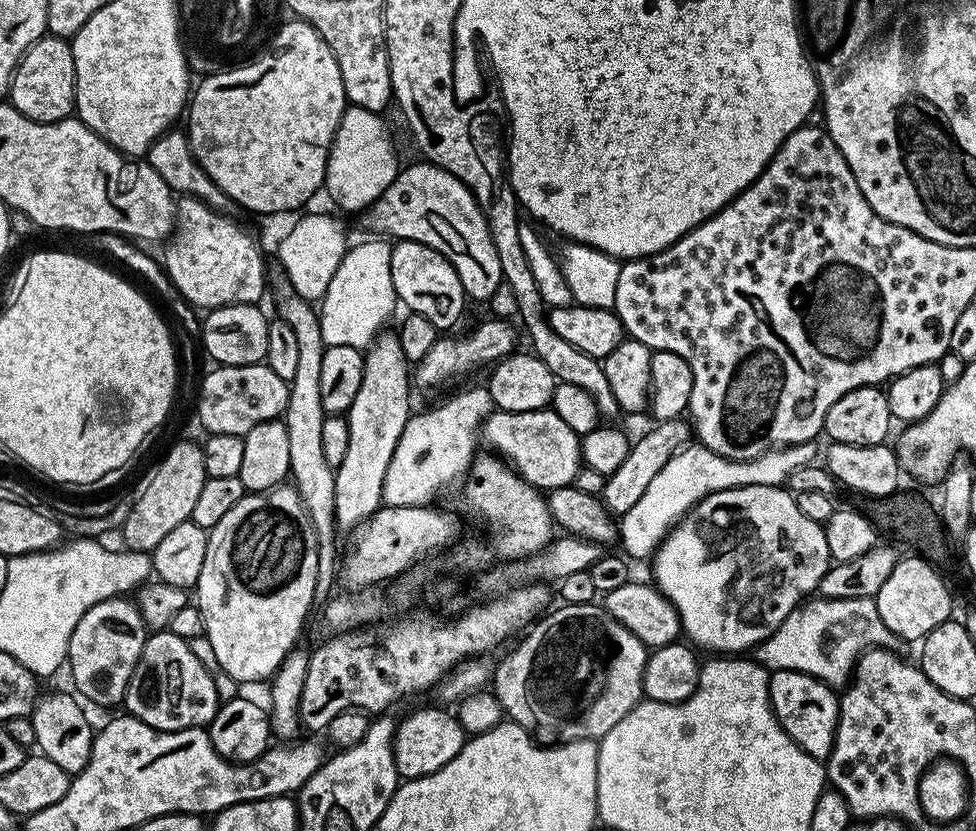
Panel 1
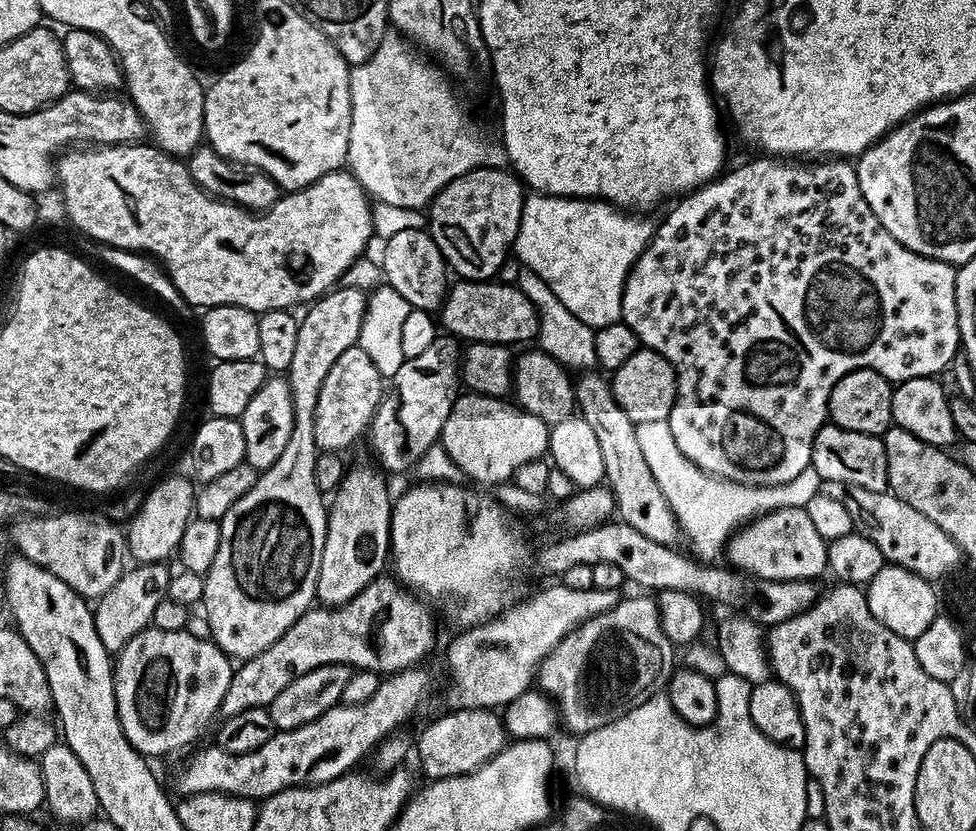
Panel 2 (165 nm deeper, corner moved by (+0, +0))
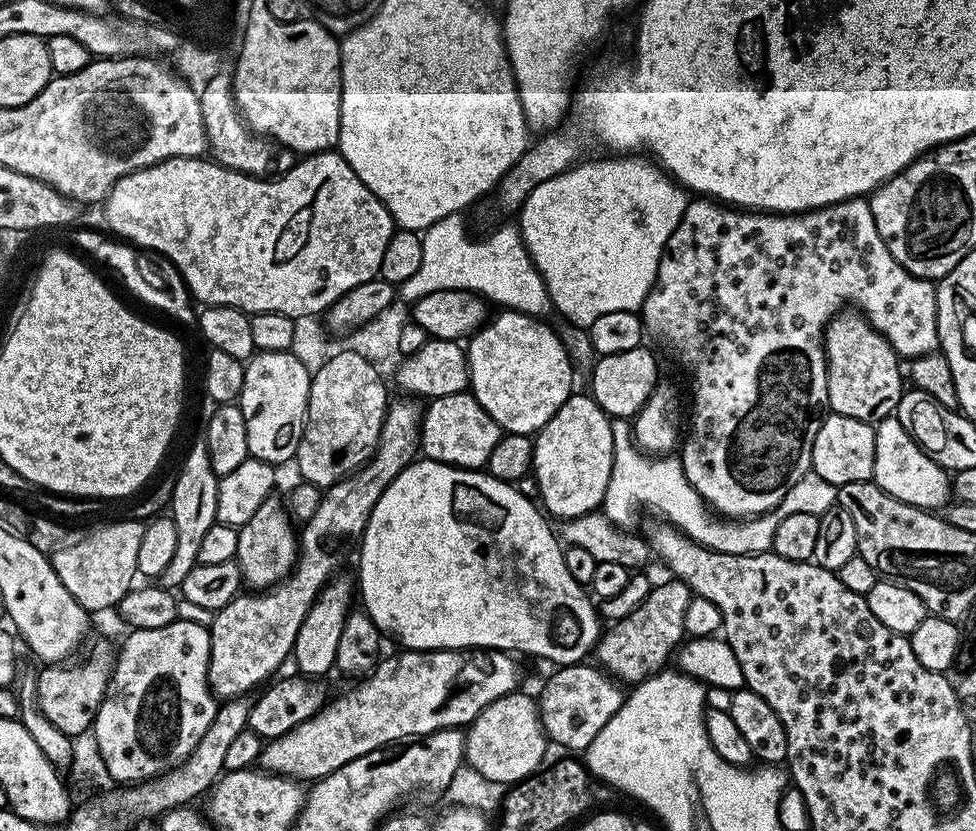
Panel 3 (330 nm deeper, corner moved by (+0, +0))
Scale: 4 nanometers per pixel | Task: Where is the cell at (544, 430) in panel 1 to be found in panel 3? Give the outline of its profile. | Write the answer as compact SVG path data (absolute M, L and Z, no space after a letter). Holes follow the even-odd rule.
M465 390L458 394L446 394L437 400L428 400L422 412L420 421L420 452L427 459L437 460L443 464L453 464L456 468L470 468L480 470L487 465L491 451L498 446L502 430L486 410L472 396L471 391Z

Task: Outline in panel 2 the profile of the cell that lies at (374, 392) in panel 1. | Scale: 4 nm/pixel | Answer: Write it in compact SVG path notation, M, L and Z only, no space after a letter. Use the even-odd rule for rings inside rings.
M356 464L352 468L351 465L331 497L326 542L322 550L322 566L318 566L316 587L316 600L321 605L337 608L350 602L385 571L390 560L394 496L388 493L388 484L384 479L385 473L379 467Z

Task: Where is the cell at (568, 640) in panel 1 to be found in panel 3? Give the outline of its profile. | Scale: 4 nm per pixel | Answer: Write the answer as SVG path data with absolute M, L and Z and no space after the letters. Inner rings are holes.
M668 578L665 584L657 583L634 614L603 629L594 649L595 663L609 676L625 685L628 683L628 686L655 676L667 665L664 664L667 660L669 663L670 657L685 639L686 606L692 597L692 591L681 580Z

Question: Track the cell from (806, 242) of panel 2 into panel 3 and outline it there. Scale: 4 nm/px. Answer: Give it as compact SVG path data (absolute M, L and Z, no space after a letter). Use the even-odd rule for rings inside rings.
M711 198L689 199L686 214L682 214L682 222L678 222L674 234L670 234L670 242L666 242L656 281L644 300L642 319L647 335L657 336L662 343L668 344L673 358L688 371L688 380L692 383L692 417L688 420L688 437L685 440L683 437L678 459L690 486L694 486L713 513L724 518L760 516L778 506L782 498L786 498L790 486L794 486L794 482L801 480L811 469L814 438L820 429L828 402L828 359L824 356L824 330L828 327L828 321L845 306L859 309L864 319L890 341L892 349L901 358L925 356L940 347L936 284L910 274L896 261L894 254L890 254L886 242L882 242L878 234L872 205L867 199L843 200L825 208L814 208L811 212L787 214L741 210Z

